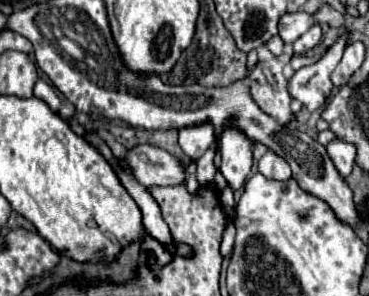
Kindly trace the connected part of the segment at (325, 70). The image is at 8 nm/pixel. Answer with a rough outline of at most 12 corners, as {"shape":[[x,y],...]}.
{"shape":[[349,31],[315,63],[315,75],[293,75],[291,97],[317,111],[333,91],[331,73],[343,57]]}

